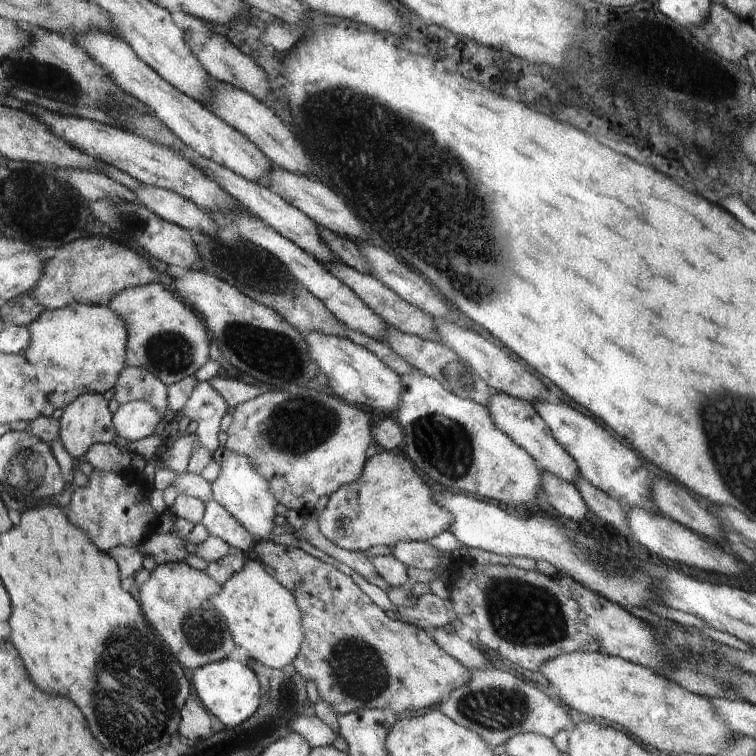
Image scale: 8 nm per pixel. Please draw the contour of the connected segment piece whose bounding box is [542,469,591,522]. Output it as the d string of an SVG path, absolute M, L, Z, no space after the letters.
M543 469L542 498L554 506L562 516L582 522L588 518L590 509L574 484L563 481Z

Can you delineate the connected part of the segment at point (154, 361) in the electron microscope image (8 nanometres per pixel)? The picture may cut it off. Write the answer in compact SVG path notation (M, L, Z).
M159 282L138 287L128 287L113 297L109 304L127 324L128 347L125 364L145 368L167 387L188 378L208 362L209 330L202 320Z

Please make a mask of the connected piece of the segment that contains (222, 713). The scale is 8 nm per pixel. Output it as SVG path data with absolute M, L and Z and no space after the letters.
M238 655L221 661L205 664L194 671L192 684L196 684L196 696L209 714L214 714L228 729L234 729L246 719L250 719L260 704L260 686L254 672L238 658Z

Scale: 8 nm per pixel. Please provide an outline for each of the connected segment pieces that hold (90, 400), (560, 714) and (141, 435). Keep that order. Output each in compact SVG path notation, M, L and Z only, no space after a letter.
M104 393L80 395L67 406L61 419L61 439L70 454L82 462L98 443L112 443L112 410Z
M490 668L470 672L471 682L453 691L439 709L453 721L477 732L492 748L522 733L552 738L560 730L570 732L574 728L574 722L562 704L554 702L536 686L530 686L529 680L517 678L513 671Z
M130 401L116 410L115 427L117 435L129 442L146 439L158 426L162 414L148 401Z

